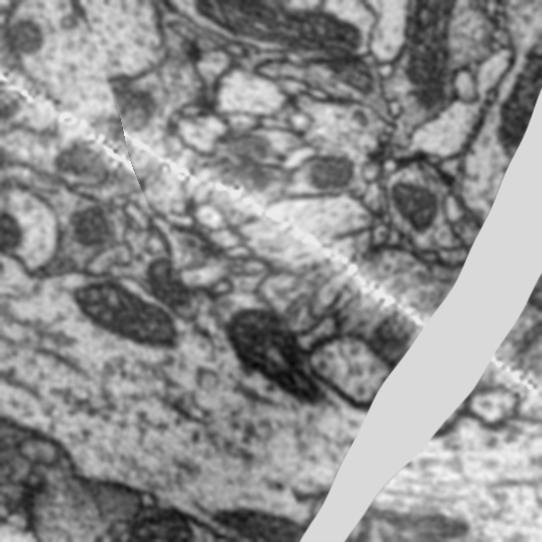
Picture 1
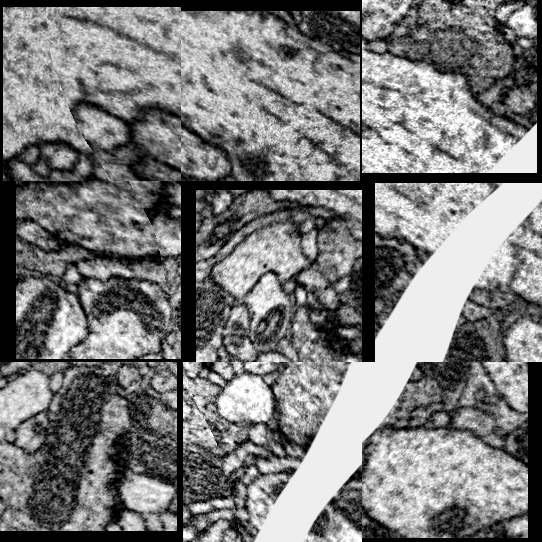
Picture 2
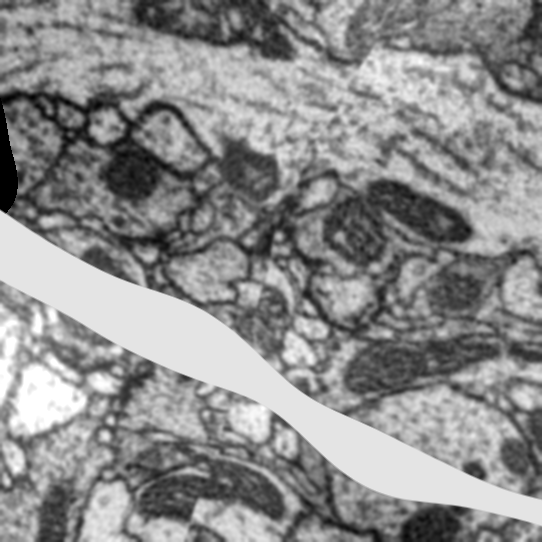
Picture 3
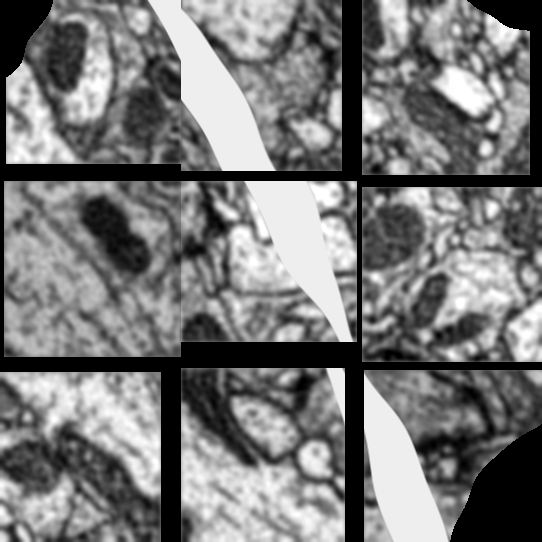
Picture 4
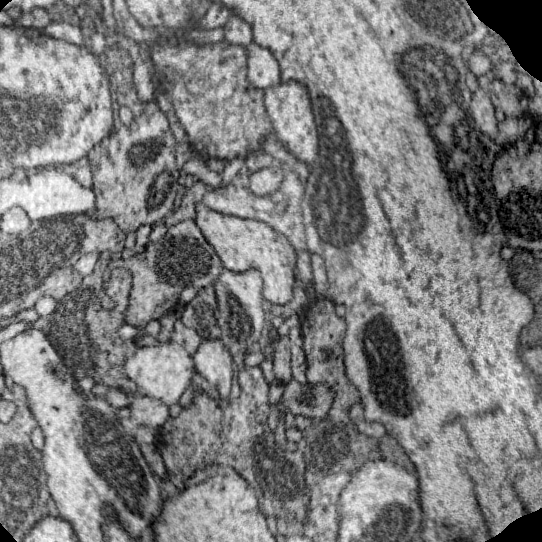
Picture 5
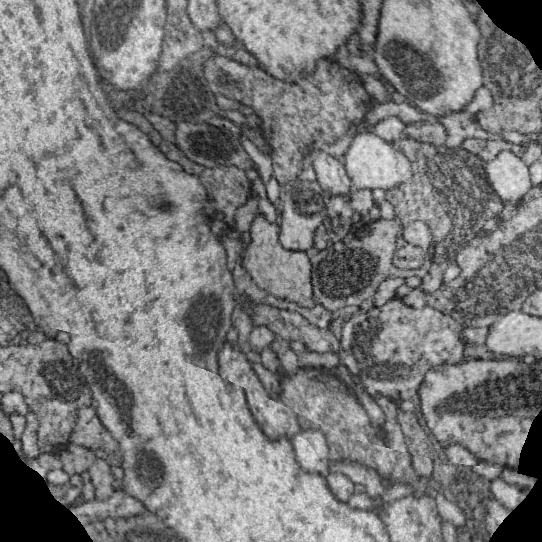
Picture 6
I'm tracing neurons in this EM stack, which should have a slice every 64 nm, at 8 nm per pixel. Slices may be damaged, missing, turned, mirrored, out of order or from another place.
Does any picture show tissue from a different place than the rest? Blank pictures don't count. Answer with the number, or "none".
none

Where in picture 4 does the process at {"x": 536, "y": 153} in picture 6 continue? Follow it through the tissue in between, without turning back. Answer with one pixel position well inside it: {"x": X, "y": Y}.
{"x": 477, "y": 65}

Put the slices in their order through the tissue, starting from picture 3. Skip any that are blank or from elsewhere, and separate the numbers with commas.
3, 1, 5, 4, 6, 2

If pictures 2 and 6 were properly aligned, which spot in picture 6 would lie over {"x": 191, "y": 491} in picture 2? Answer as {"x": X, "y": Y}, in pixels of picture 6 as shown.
{"x": 479, "y": 167}

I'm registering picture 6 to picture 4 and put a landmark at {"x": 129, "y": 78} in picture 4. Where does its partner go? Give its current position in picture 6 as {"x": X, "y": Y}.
{"x": 173, "y": 61}

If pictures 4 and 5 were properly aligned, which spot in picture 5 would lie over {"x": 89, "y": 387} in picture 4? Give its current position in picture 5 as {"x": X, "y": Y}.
{"x": 442, "y": 254}

